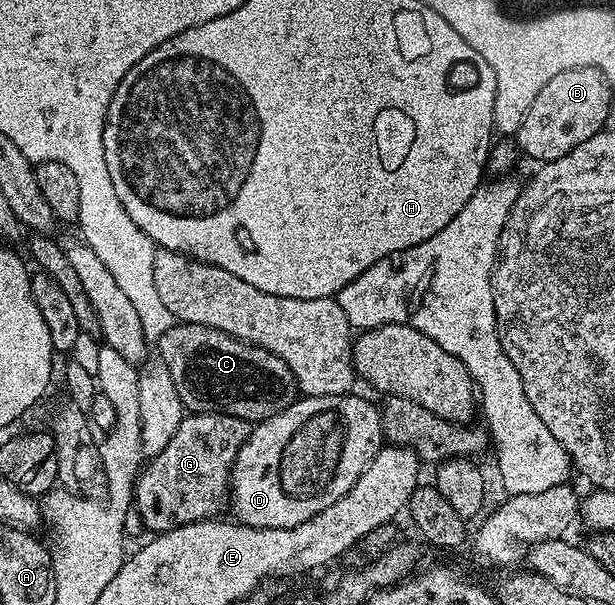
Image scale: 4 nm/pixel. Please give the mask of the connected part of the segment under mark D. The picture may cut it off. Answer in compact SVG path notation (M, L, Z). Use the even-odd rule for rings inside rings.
M356 392L325 393L321 397L298 396L296 401L292 401L283 411L268 417L266 421L256 422L249 430L249 439L242 445L239 455L231 462L231 476L229 479L229 495L231 498L231 513L240 524L249 525L253 529L290 529L299 523L307 523L311 515L319 515L323 507L331 507L335 499L347 495L351 487L363 475L363 471L375 459L375 455L383 448L383 434L381 432L381 411L376 404L372 405L365 397L356 397Z

